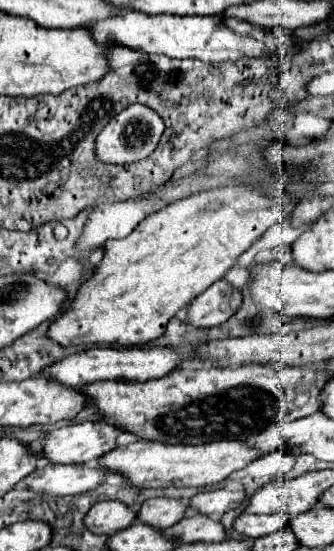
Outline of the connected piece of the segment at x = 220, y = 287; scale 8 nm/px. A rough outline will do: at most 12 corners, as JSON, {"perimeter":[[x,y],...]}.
{"perimeter":[[220,280],[190,302],[186,322],[220,326],[242,304]]}

